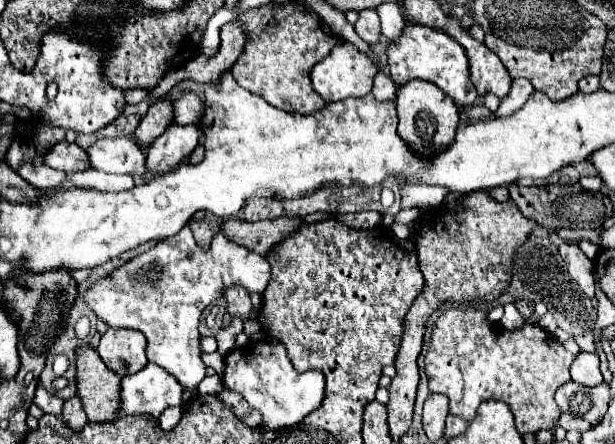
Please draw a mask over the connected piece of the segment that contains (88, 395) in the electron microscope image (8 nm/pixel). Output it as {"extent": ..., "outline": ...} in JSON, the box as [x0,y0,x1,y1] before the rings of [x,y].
{"extent":[76,347,120,423],"outline":[[[78,347],[76,365],[76,393],[82,399],[88,419],[94,423],[118,419],[120,377],[102,363],[102,359],[92,347]]]}

